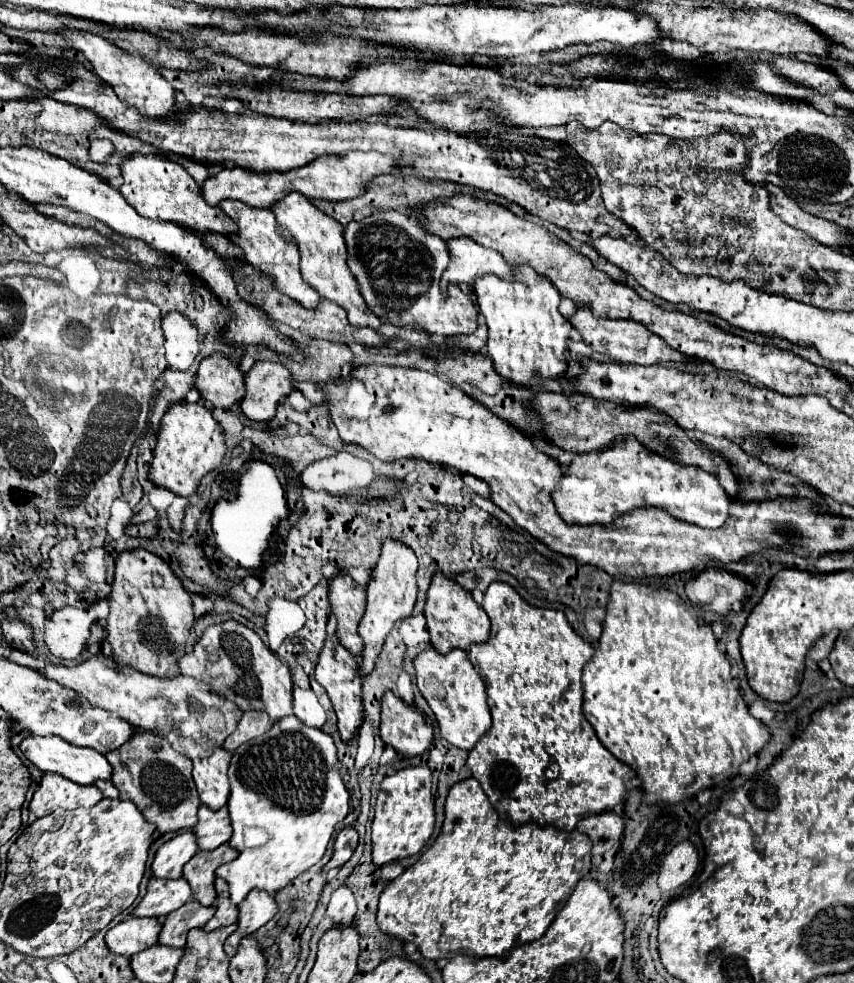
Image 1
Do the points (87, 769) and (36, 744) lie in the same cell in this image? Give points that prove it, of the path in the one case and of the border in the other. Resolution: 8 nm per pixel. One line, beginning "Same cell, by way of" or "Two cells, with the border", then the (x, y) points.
Same cell, by way of (65, 759), (39, 754)

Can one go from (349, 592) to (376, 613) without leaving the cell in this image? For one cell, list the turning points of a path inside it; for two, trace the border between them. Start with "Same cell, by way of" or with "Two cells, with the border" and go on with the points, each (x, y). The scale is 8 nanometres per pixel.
Two cells, with the border (360, 656), (364, 649), (364, 641), (363, 638), (359, 635), (358, 626), (361, 622), (361, 619), (363, 619), (363, 615), (366, 611), (366, 588)

